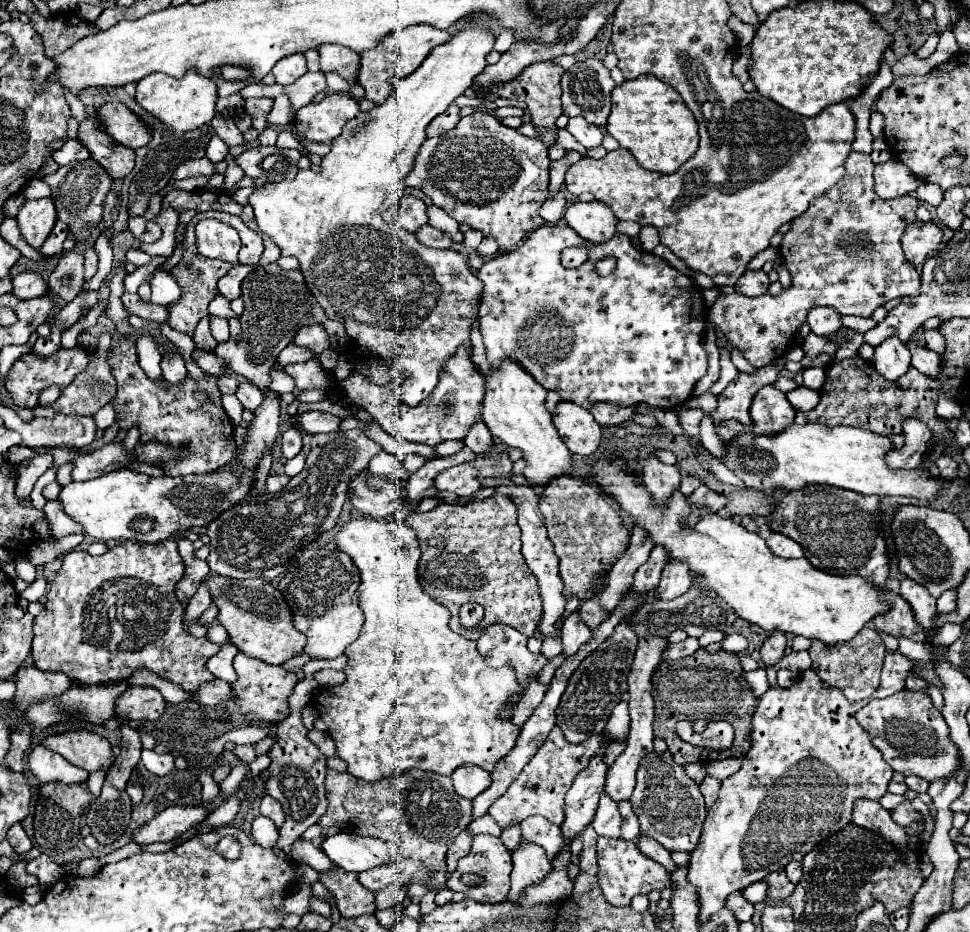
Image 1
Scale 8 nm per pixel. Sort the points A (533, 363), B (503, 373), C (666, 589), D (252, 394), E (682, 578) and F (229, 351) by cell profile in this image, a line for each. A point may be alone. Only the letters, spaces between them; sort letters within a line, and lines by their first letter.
A
B
C E
D
F

